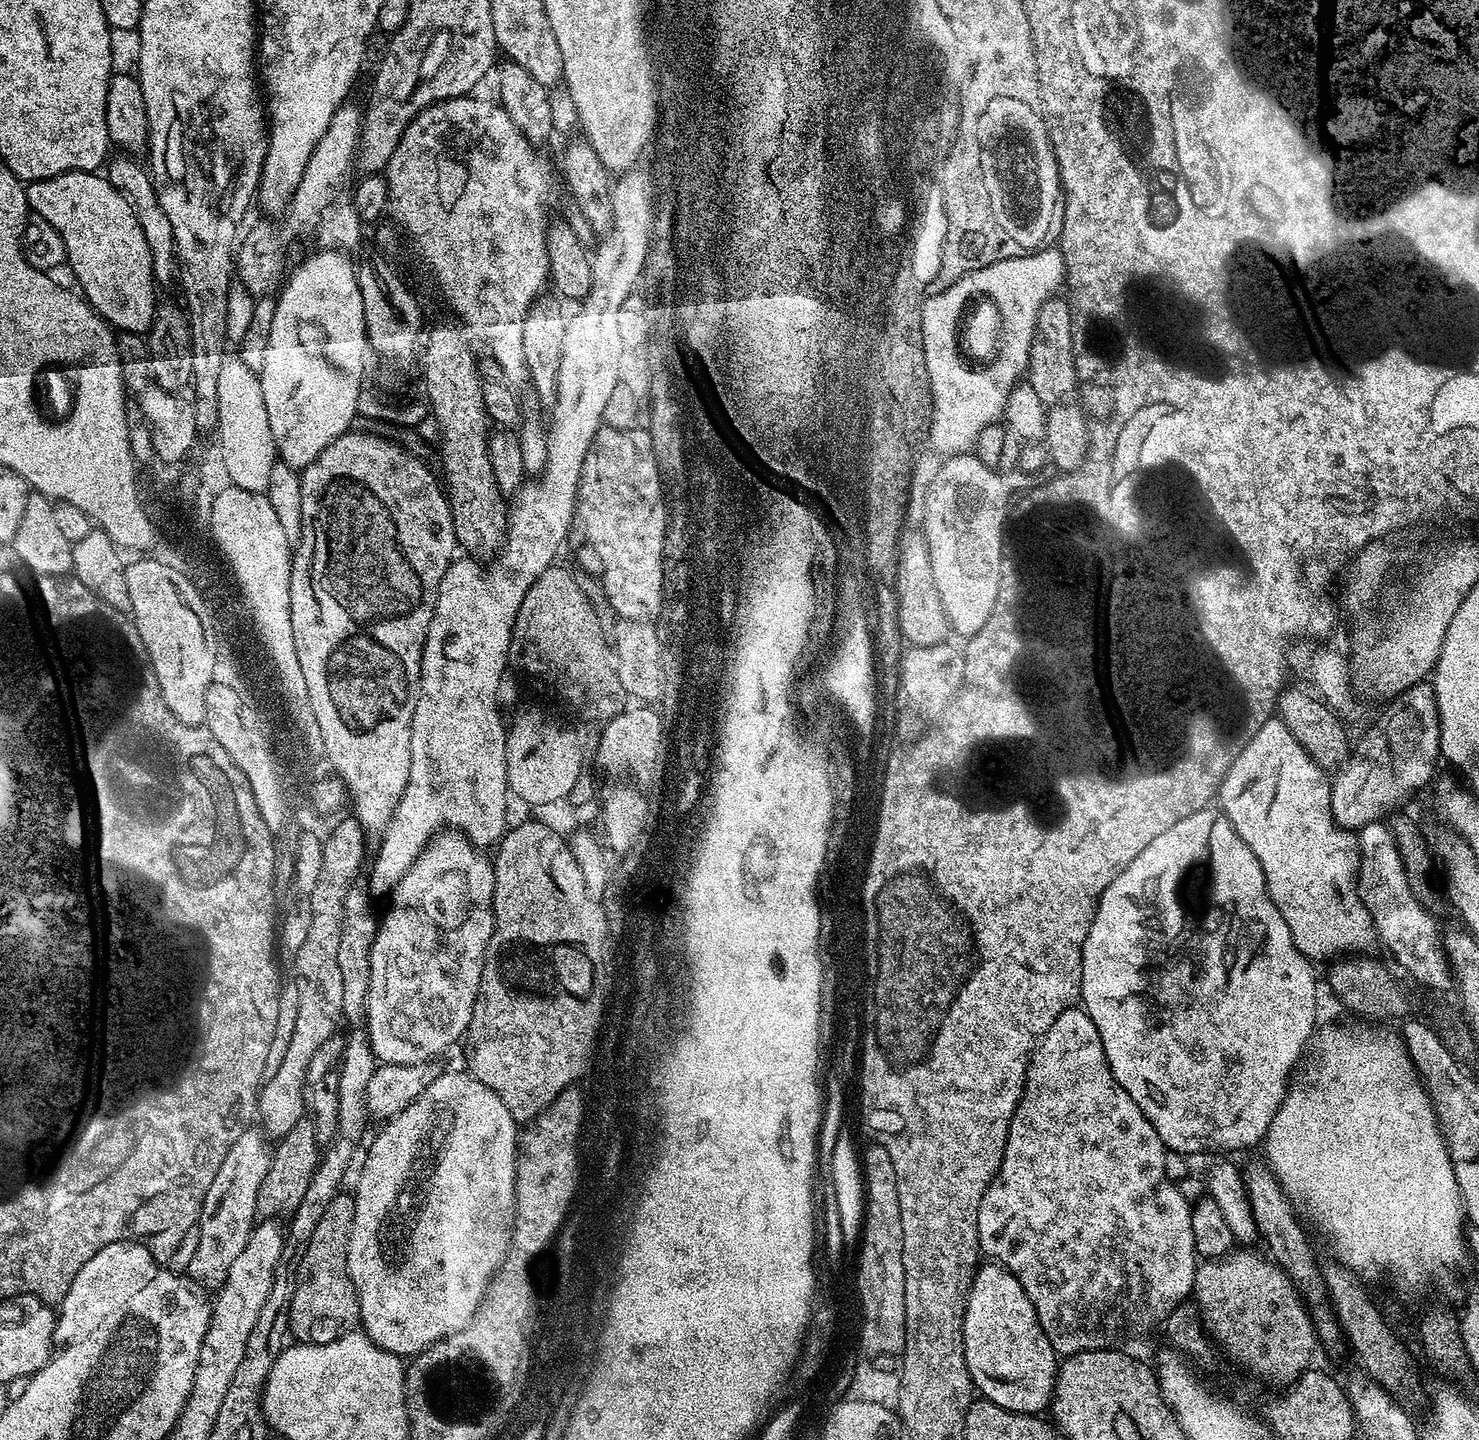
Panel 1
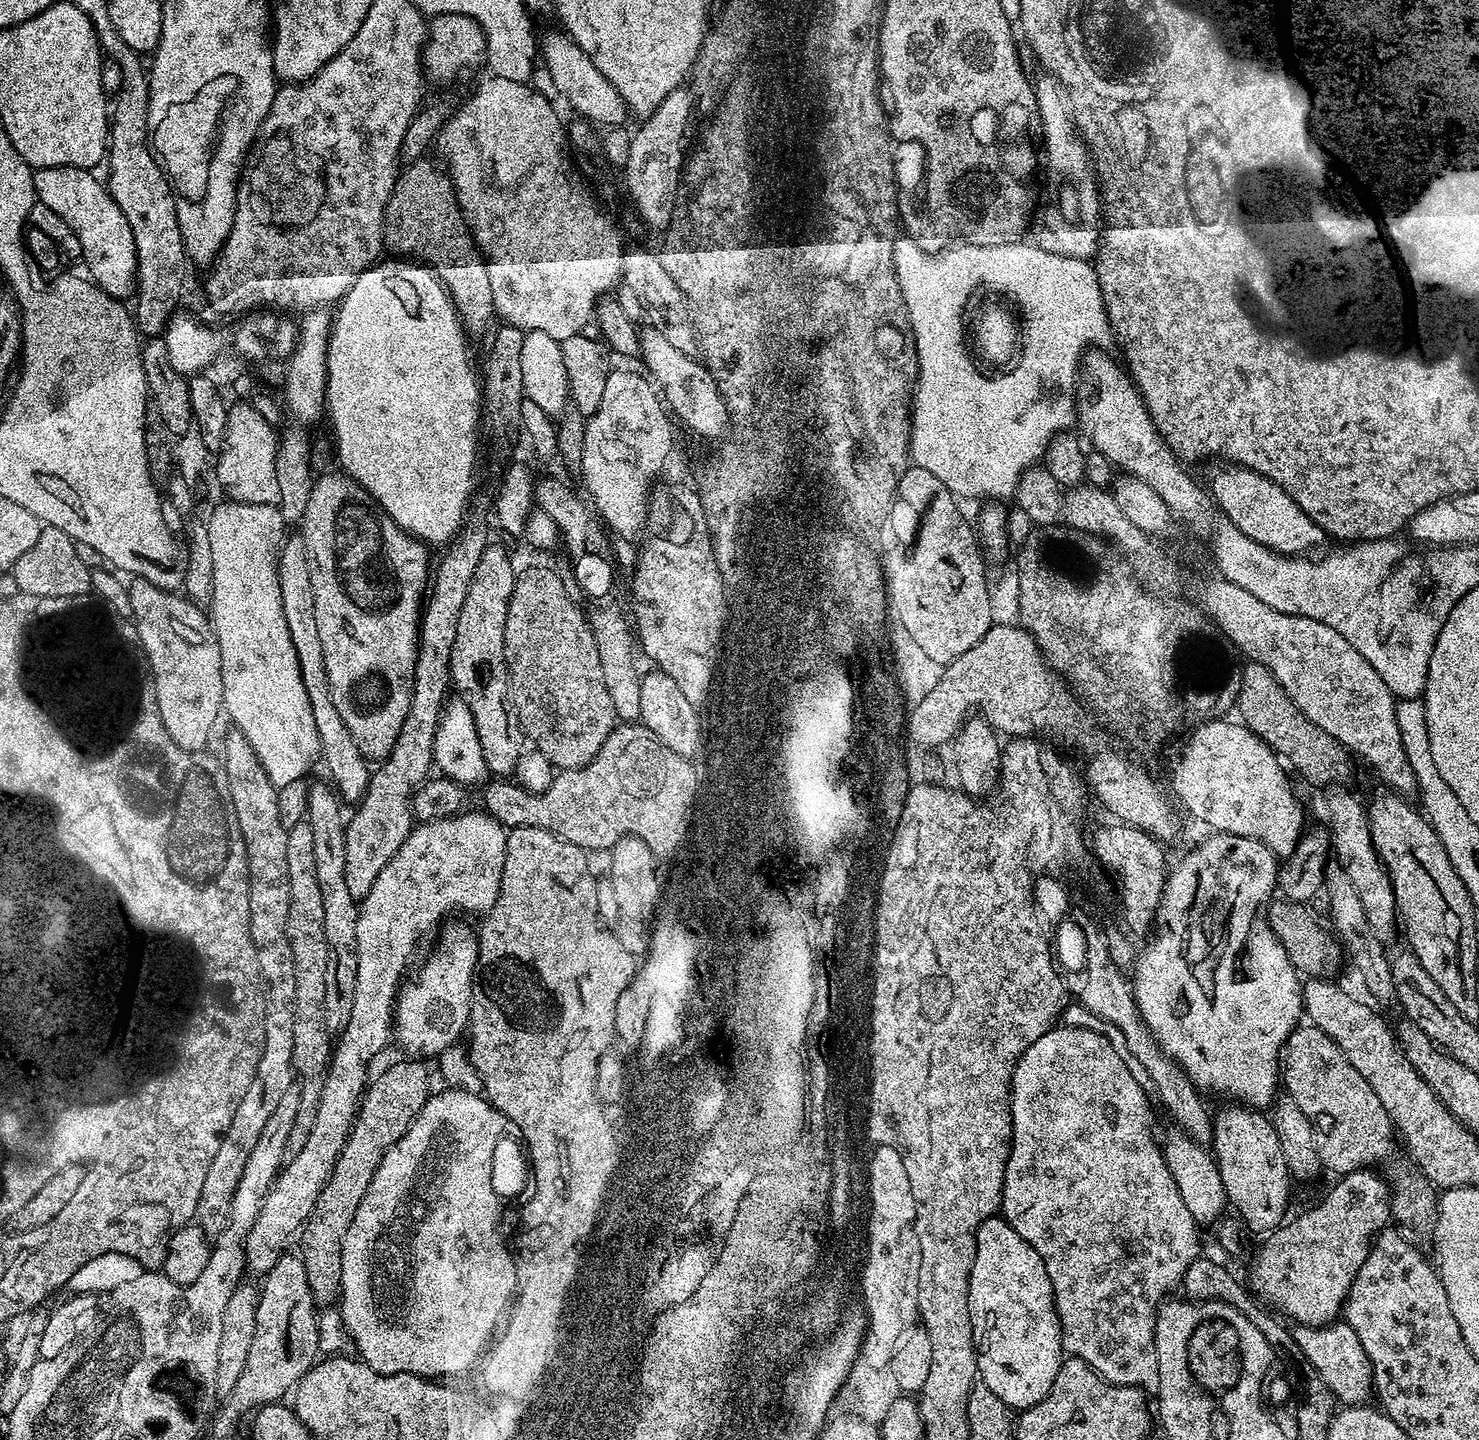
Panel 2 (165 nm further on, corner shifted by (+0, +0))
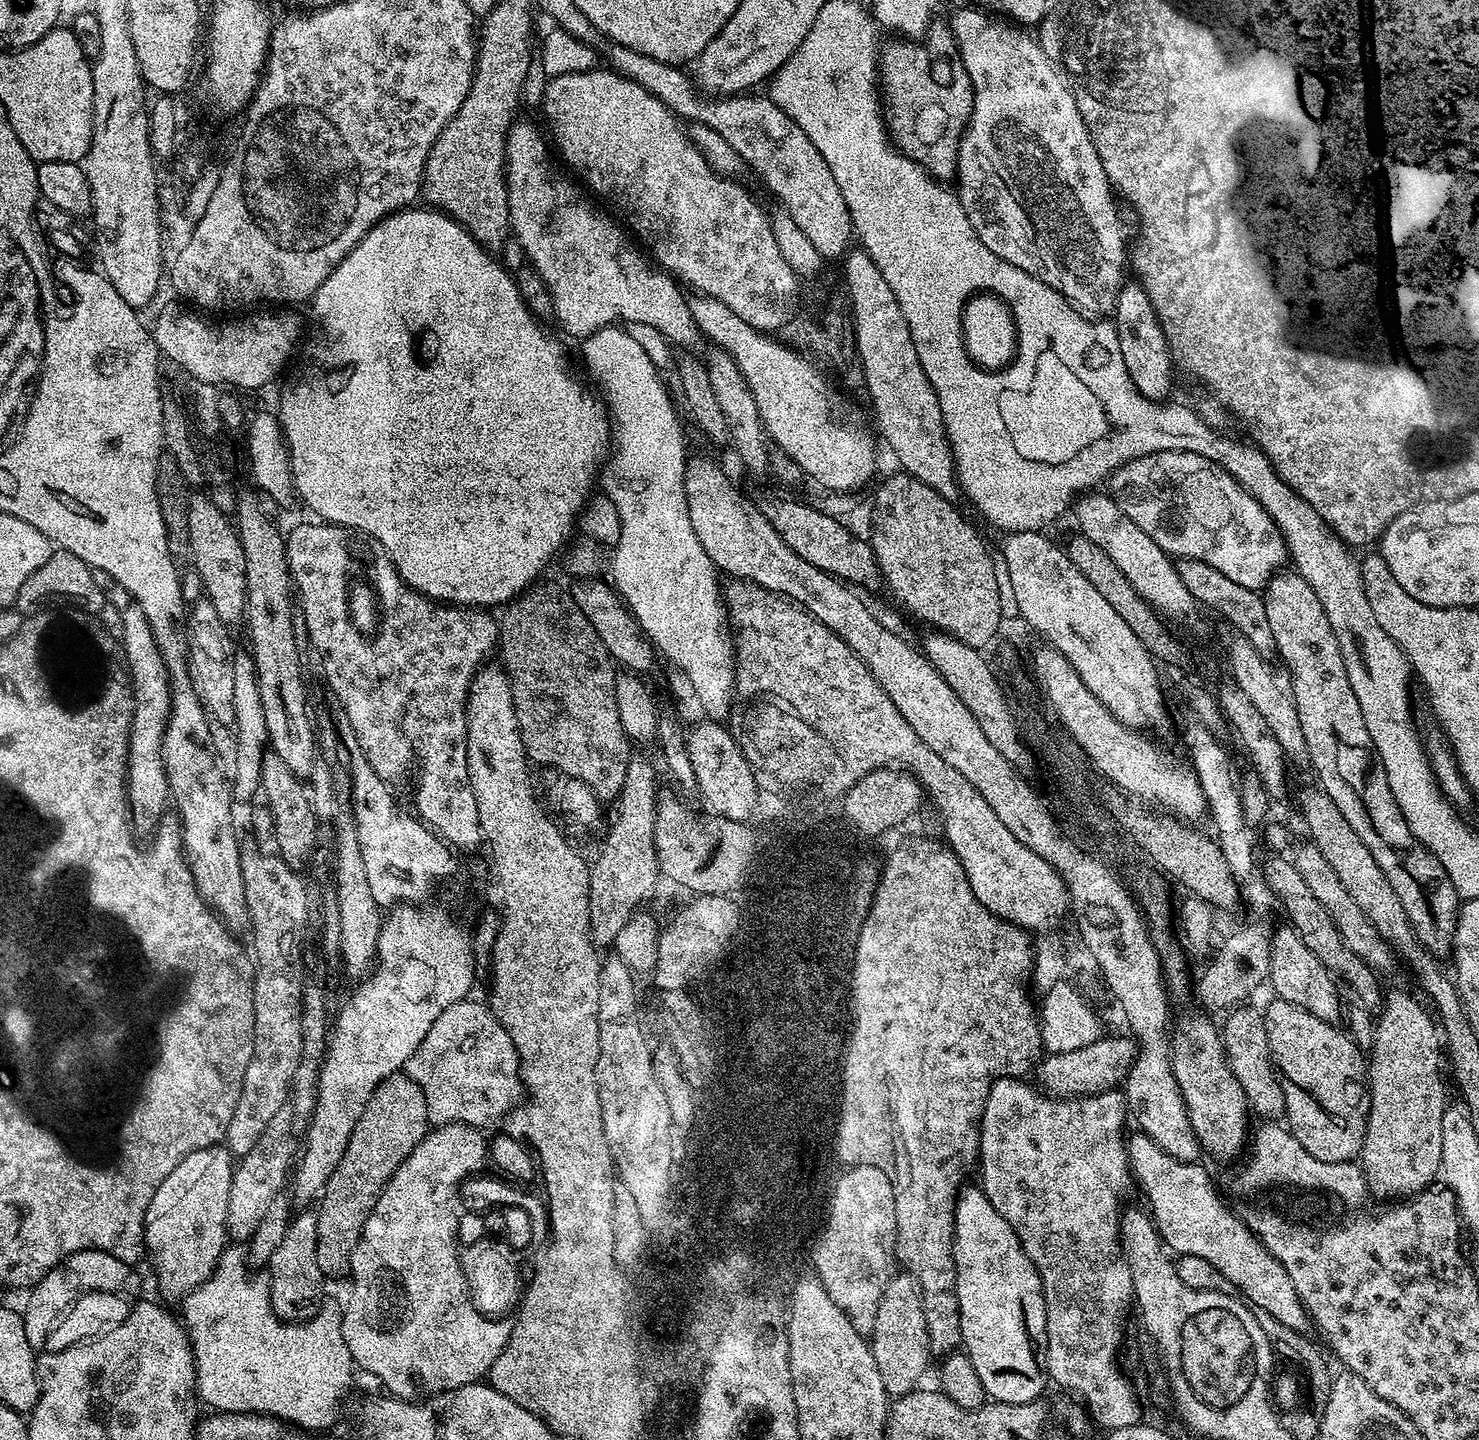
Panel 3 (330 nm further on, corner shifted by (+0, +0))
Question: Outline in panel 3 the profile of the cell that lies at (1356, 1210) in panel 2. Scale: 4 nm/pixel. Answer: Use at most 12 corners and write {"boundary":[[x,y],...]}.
{"boundary":[[1408,992],[1374,1020],[1369,1193],[1411,1198],[1440,1176],[1442,1036]]}

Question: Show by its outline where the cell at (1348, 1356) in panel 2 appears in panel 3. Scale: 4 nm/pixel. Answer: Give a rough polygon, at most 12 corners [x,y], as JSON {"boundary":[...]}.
{"boundary":[[1150,1137],[1128,1162],[1165,1249],[1206,1258],[1253,1309],[1307,1333],[1286,1266]]}

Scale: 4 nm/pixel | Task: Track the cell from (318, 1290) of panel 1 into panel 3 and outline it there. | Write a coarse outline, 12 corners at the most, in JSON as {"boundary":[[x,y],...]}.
{"boundary":[[407,1074],[386,1078],[319,1197],[318,1266],[347,1277],[390,1178],[430,1131]]}

